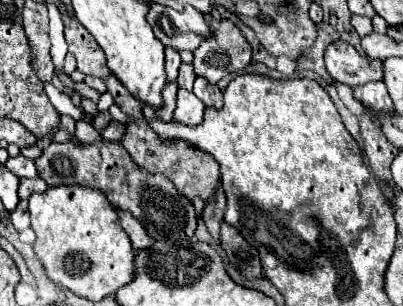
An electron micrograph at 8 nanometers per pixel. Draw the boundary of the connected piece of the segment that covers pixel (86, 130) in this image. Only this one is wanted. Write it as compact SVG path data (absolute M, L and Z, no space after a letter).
M78 120L76 123L74 137L80 141L80 143L94 143L94 141L100 141L100 133L92 127L92 123L86 123L84 120Z

